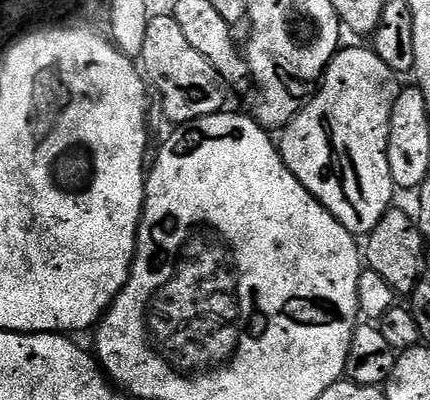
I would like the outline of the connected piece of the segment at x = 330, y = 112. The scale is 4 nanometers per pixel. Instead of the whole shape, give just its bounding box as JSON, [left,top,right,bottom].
[281,48,397,235]

